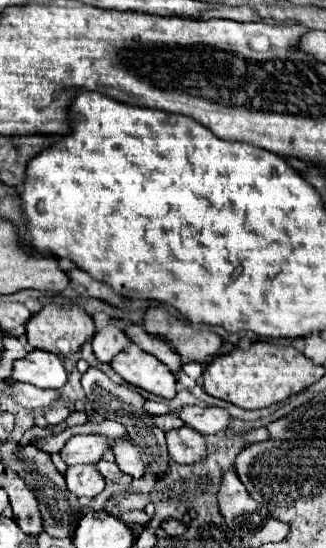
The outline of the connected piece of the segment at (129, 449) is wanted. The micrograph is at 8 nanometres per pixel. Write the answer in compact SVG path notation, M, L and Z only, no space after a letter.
M113 439L113 455L117 467L131 475L131 477L143 477L145 473L145 463L141 461L141 453L129 439Z

